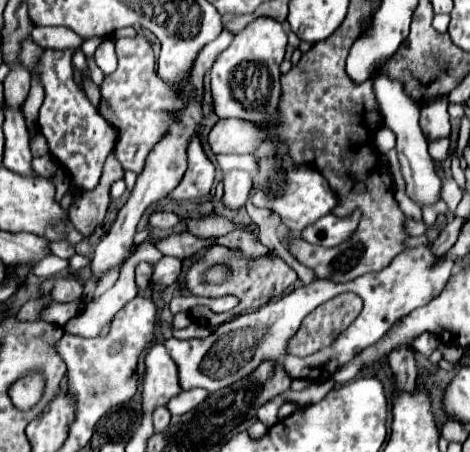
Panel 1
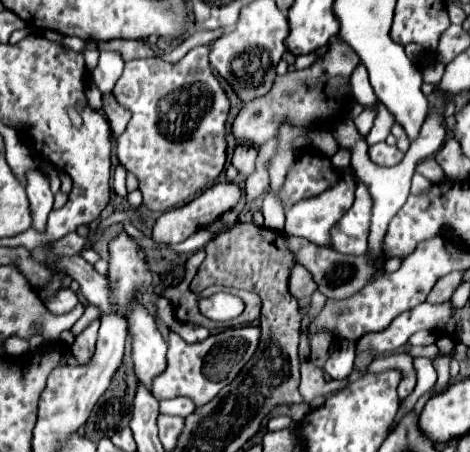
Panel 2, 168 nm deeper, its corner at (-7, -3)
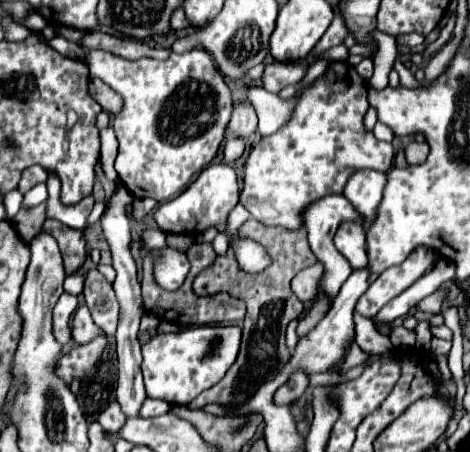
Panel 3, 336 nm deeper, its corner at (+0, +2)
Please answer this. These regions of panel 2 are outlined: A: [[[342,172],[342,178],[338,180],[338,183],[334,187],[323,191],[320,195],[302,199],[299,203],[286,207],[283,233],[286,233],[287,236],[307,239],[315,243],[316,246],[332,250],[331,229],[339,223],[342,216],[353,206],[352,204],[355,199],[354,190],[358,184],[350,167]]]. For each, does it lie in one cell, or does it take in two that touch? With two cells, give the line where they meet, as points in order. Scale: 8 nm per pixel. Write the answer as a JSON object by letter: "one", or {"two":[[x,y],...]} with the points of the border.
{"A":"one"}

